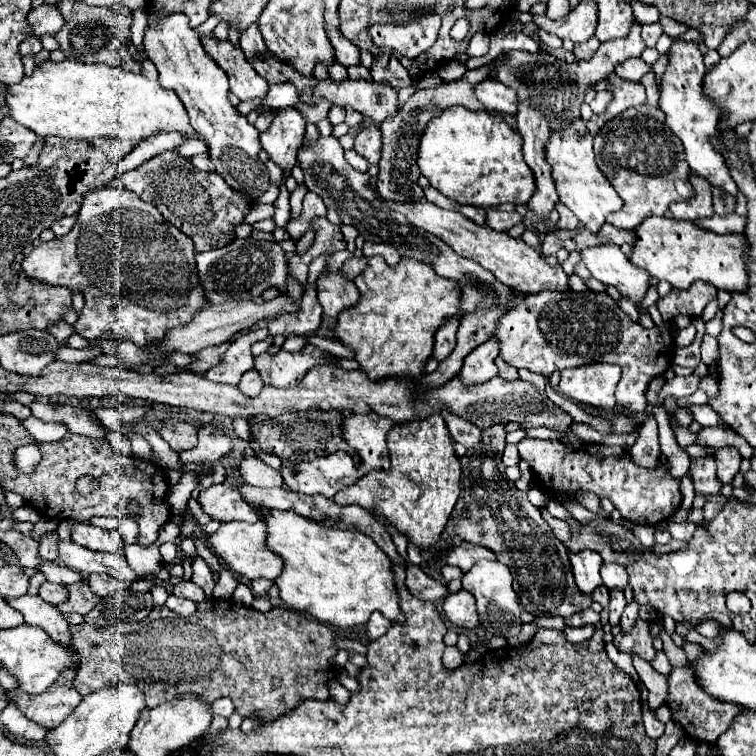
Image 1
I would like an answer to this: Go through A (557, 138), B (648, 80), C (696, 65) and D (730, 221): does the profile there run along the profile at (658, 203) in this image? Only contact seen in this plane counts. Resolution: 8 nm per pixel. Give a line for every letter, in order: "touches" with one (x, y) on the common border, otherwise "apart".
A: touches (607, 181)
B: touches (652, 105)
C: touches (676, 136)
D: apart

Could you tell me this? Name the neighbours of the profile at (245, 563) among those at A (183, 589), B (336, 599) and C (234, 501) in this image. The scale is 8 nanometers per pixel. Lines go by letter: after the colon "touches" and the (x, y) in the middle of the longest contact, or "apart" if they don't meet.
A: apart
B: touches (270, 549)
C: touches (240, 520)

